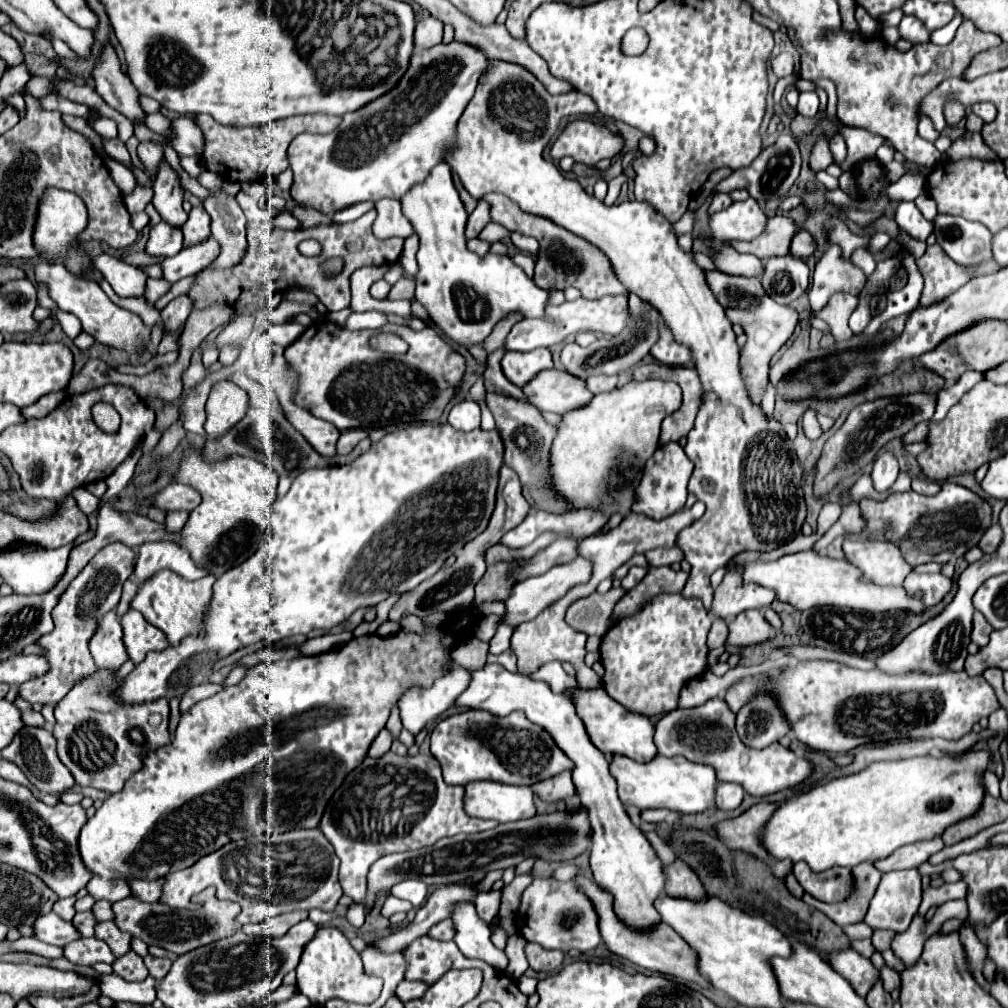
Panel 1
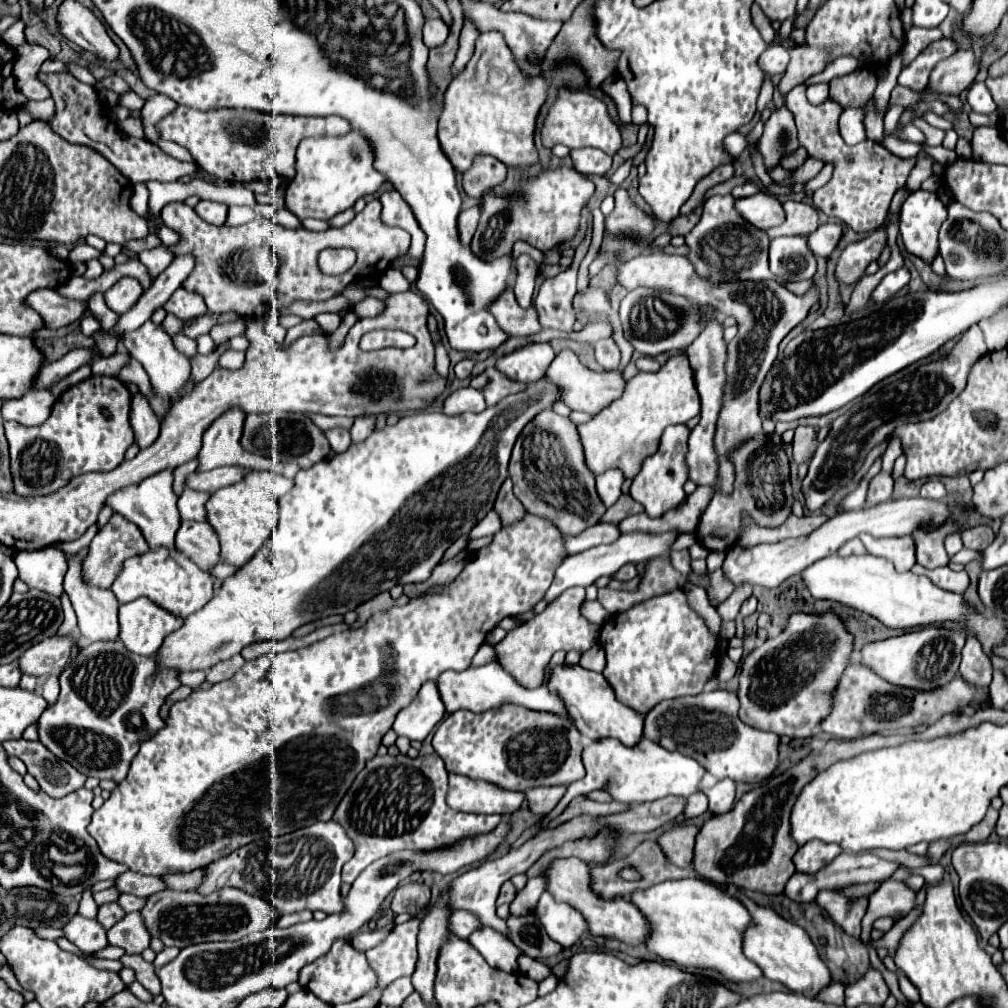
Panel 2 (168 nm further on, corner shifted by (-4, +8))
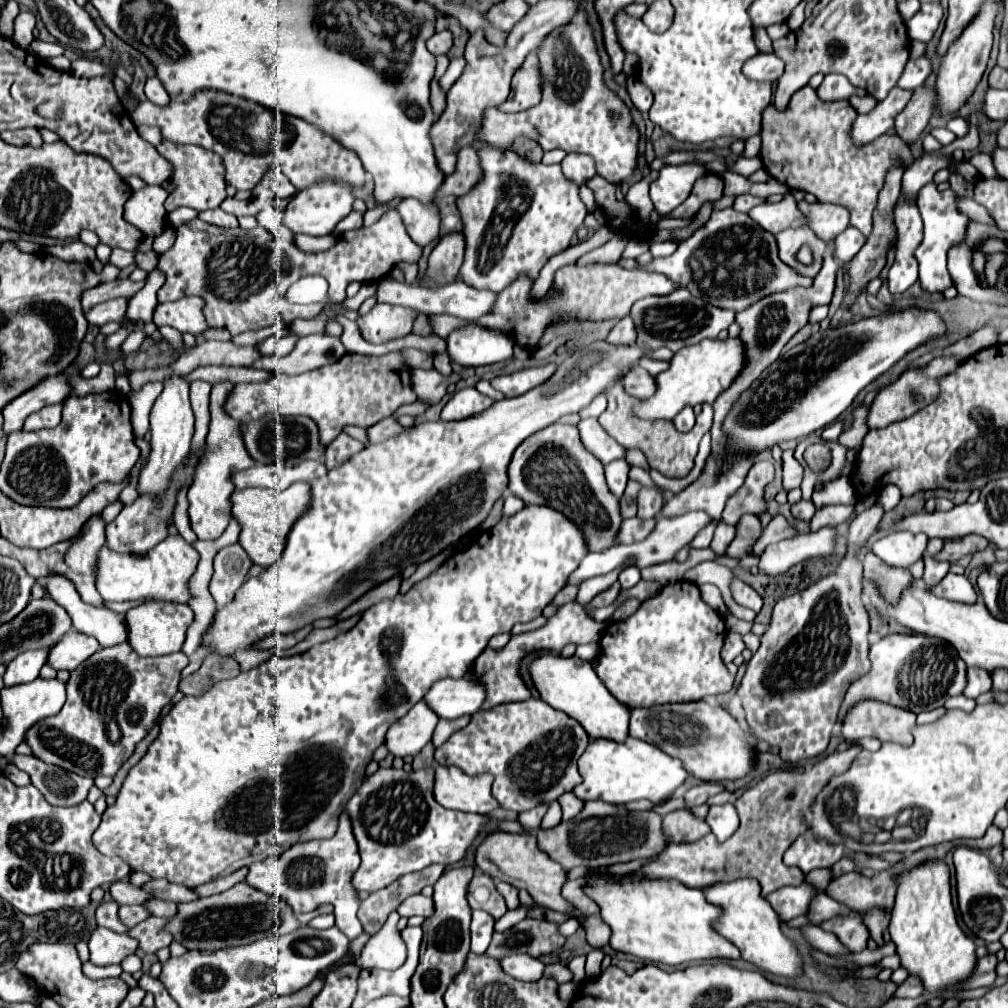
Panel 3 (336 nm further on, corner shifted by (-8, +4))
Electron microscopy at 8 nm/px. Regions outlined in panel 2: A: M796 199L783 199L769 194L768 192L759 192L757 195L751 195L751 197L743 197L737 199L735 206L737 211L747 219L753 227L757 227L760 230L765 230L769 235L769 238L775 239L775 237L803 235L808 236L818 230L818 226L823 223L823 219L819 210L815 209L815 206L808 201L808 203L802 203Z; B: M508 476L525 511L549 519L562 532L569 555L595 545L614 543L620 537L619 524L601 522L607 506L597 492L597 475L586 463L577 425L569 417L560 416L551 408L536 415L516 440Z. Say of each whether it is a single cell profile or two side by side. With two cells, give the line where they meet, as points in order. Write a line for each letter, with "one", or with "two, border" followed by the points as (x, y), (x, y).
A: two, border (783, 201), (784, 221), (766, 231)
B: two, border (601, 522), (585, 528), (574, 536), (564, 536)

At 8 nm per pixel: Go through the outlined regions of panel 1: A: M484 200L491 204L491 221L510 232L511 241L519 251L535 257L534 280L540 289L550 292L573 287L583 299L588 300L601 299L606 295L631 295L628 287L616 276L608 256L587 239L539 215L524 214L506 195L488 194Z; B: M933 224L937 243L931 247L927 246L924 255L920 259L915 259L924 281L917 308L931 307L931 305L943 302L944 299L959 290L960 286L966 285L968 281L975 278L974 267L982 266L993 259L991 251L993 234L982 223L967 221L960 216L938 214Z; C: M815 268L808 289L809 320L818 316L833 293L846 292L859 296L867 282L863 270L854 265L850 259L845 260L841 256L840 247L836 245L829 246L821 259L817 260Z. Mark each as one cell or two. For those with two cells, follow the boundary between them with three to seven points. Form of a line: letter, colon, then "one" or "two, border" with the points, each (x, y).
A: two, border (510, 232), (519, 232), (532, 236), (539, 246), (536, 257)
B: two, border (937, 241), (941, 248), (955, 262), (973, 267)
C: one

